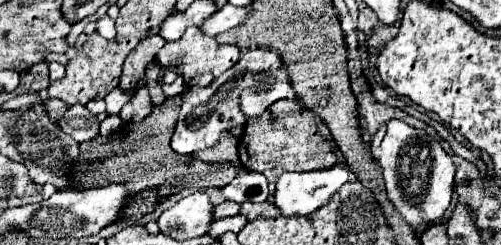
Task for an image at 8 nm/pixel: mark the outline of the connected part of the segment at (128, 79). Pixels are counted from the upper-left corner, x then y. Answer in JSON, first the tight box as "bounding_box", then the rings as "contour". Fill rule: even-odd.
{"bounding_box":[119,36,165,92],"contour":[[[149,36],[143,42],[139,42],[139,46],[127,56],[127,60],[123,64],[121,80],[119,80],[119,88],[123,92],[133,90],[141,82],[145,68],[151,62],[155,62],[155,56],[163,48],[163,44],[165,44],[165,40],[161,36]]]}

